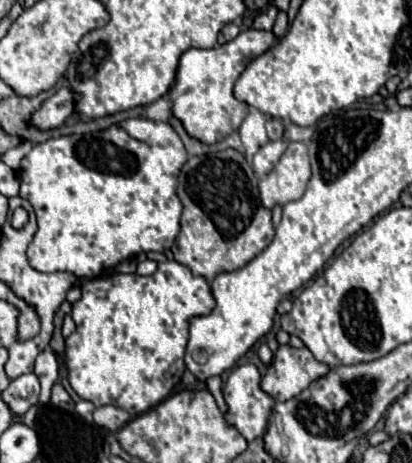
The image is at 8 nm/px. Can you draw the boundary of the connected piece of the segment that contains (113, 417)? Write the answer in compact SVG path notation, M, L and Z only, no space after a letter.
M103 405L103 407L95 409L93 419L99 427L105 427L109 431L117 431L119 427L123 427L131 419L131 415L125 409L119 409L115 405Z

